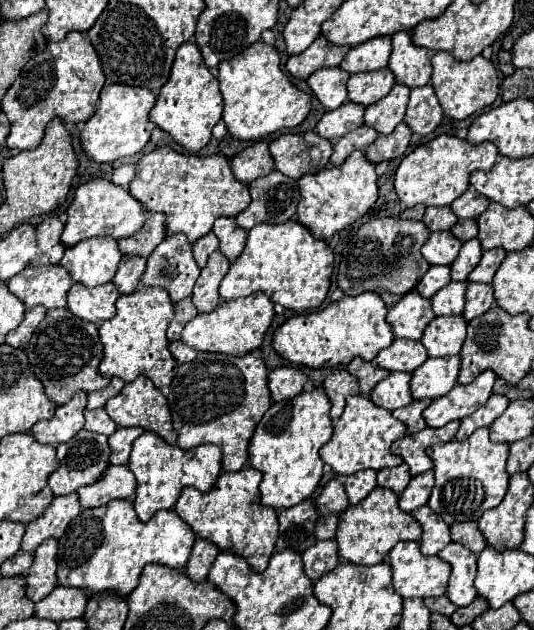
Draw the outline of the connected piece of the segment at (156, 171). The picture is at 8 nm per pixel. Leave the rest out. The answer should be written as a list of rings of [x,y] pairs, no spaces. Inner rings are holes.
[[[169,146],[157,148],[137,162],[135,178],[129,184],[129,194],[143,204],[147,212],[165,214],[165,234],[185,234],[193,244],[203,234],[211,232],[217,218],[237,216],[249,206],[249,188],[235,180],[225,156],[193,156],[179,154]]]

